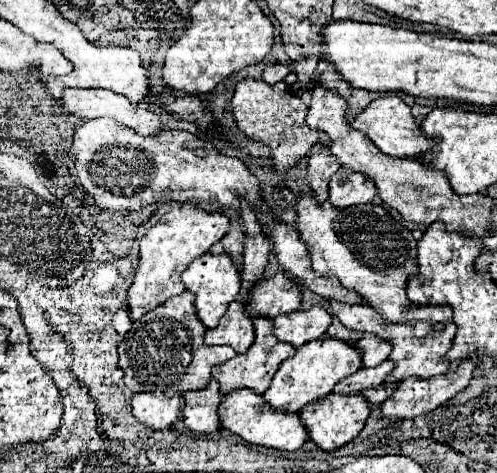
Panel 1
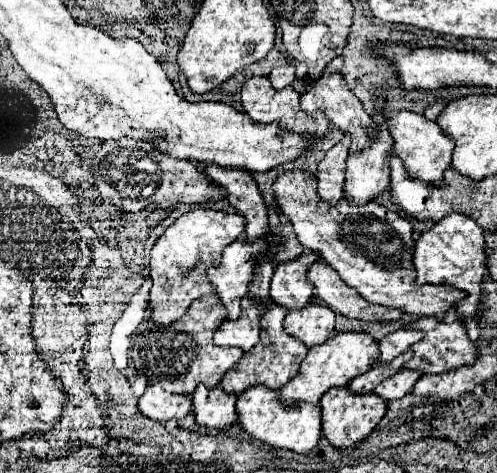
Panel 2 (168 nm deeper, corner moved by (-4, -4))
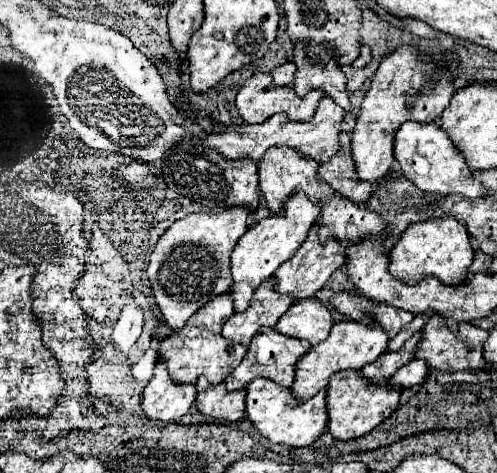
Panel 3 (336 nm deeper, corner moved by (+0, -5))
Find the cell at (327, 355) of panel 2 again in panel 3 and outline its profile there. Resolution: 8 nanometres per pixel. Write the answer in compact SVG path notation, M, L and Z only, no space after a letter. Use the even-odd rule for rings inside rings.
M340 321L334 323L328 339L324 339L320 345L314 345L298 363L296 363L296 379L294 379L294 397L296 399L310 399L316 395L318 389L328 385L328 379L336 371L344 369L362 369L364 365L376 361L388 345L388 337L384 329L378 323L356 323L356 321Z

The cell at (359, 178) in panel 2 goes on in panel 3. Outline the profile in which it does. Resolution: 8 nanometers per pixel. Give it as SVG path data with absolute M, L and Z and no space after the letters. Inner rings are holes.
M402 45L388 53L372 77L370 89L362 101L358 123L352 137L352 155L362 181L380 181L394 165L394 135L406 121L432 123L450 105L456 93L454 75L460 61L452 51L438 57L420 57L414 45Z

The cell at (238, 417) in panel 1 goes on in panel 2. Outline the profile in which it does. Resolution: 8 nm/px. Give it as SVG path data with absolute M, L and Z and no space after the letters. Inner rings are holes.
M264 386L248 388L242 394L238 394L236 416L238 416L238 424L252 438L262 440L264 444L274 446L274 448L284 448L284 450L292 450L292 452L310 452L322 436L318 404L284 406L278 398L278 390L270 390Z

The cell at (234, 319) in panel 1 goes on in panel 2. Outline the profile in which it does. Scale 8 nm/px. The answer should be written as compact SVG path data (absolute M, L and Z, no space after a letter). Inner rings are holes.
M250 296L242 298L242 316L238 320L222 322L220 328L214 332L214 344L218 346L238 346L248 352L252 346L258 344L260 324L258 316L260 308L254 304Z

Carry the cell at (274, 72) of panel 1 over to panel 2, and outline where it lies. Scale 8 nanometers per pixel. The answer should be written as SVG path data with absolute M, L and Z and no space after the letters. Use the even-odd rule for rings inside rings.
M280 66L280 68L274 68L272 72L270 72L270 82L272 82L272 86L276 88L276 90L282 90L282 88L286 88L288 84L292 84L292 80L296 78L294 76L294 66Z

